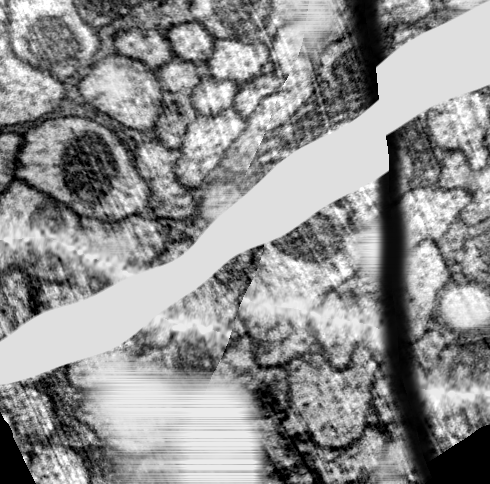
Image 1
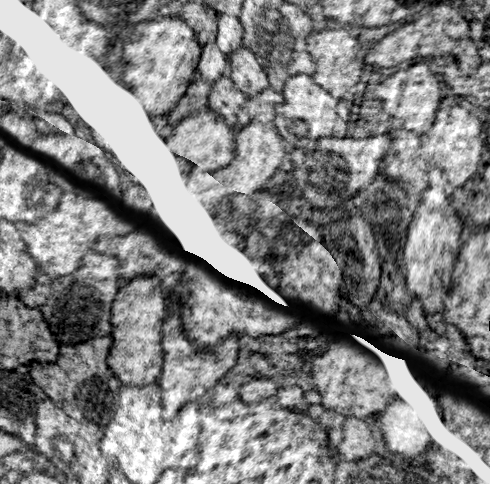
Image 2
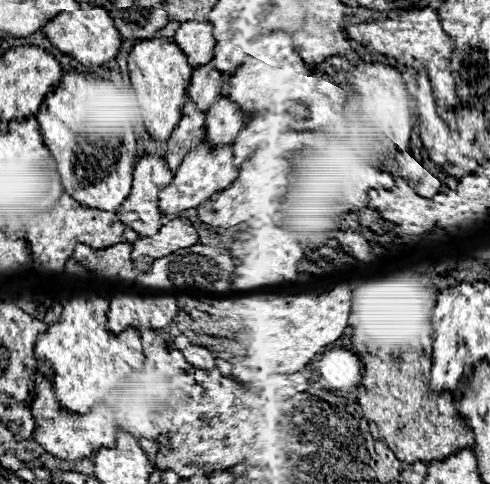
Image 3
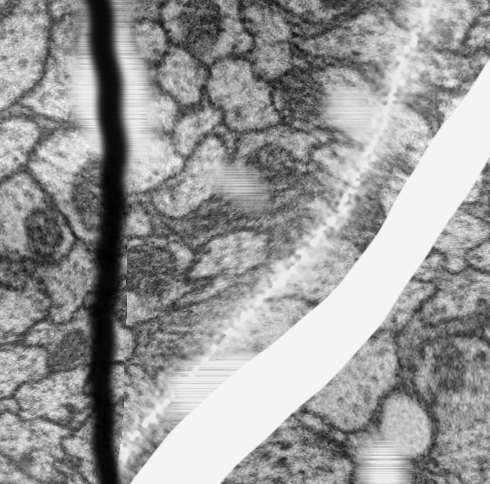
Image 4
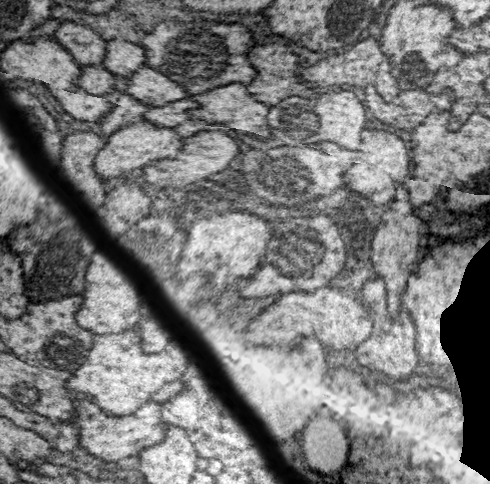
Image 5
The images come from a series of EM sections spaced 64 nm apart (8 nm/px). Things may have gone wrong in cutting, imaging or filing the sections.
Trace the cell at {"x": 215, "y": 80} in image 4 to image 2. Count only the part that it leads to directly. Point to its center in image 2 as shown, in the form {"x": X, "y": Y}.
{"x": 308, "y": 105}

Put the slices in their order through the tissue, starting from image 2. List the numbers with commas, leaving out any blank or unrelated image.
2, 5, 3, 1, 4

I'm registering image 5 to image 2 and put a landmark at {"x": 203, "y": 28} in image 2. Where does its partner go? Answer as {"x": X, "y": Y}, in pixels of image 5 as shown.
{"x": 85, "y": 51}

